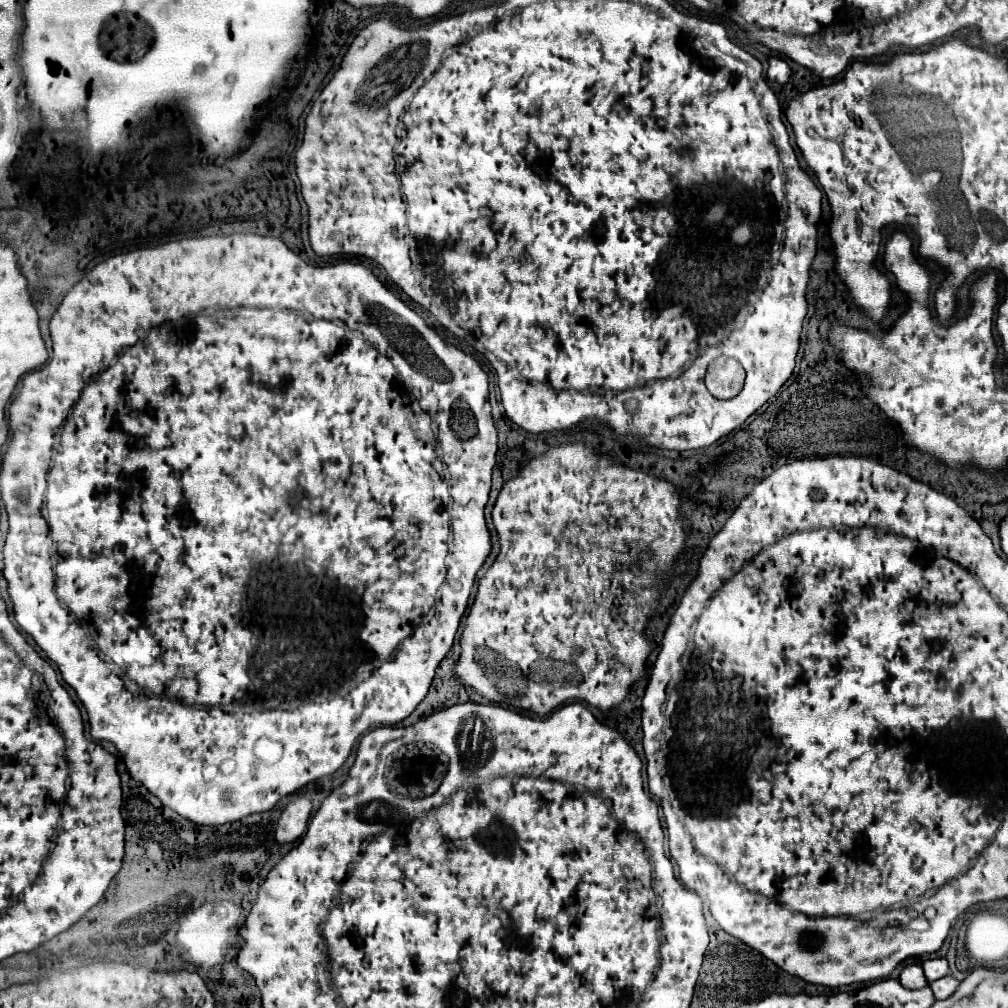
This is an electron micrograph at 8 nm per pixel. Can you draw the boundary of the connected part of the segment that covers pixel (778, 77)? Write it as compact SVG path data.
M772 56L772 58L770 58L770 66L768 66L766 76L768 76L768 80L772 80L772 82L786 84L788 78L790 78L790 66L786 64L784 58L780 58L780 56Z

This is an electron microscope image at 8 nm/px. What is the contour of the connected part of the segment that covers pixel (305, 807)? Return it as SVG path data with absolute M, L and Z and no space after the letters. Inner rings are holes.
M298 798L290 802L276 824L276 832L274 832L276 842L288 844L298 840L306 832L310 812L312 812L312 802L308 798Z

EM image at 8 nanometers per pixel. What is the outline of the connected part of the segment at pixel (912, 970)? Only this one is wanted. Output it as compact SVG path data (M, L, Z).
M916 964L906 966L906 968L902 970L902 974L900 974L898 980L900 980L900 984L902 984L904 988L910 988L910 990L924 988L924 986L928 984L928 980L926 980L926 976L924 976L924 970L922 970L920 966L916 966Z

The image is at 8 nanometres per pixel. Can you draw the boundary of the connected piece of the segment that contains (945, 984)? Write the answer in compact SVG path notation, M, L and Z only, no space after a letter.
M944 976L932 984L928 984L936 996L936 1000L944 1000L948 996L952 996L956 992L956 988L960 986L960 982L954 978L954 976Z

